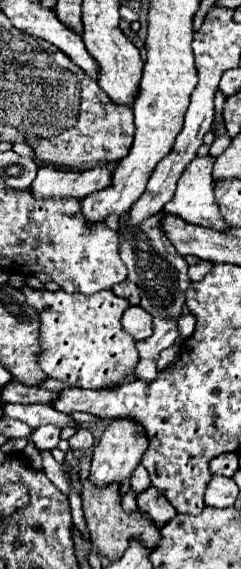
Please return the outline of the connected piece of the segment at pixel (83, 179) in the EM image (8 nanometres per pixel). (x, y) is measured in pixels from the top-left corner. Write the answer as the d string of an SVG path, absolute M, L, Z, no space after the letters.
M41 166L37 178L31 184L35 198L85 198L111 184L109 168L91 168L83 172L57 170L53 166Z

